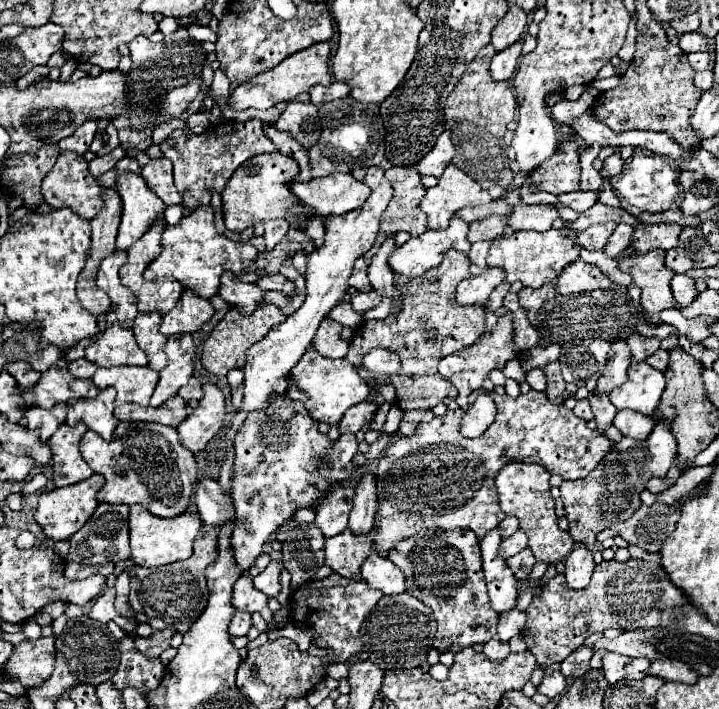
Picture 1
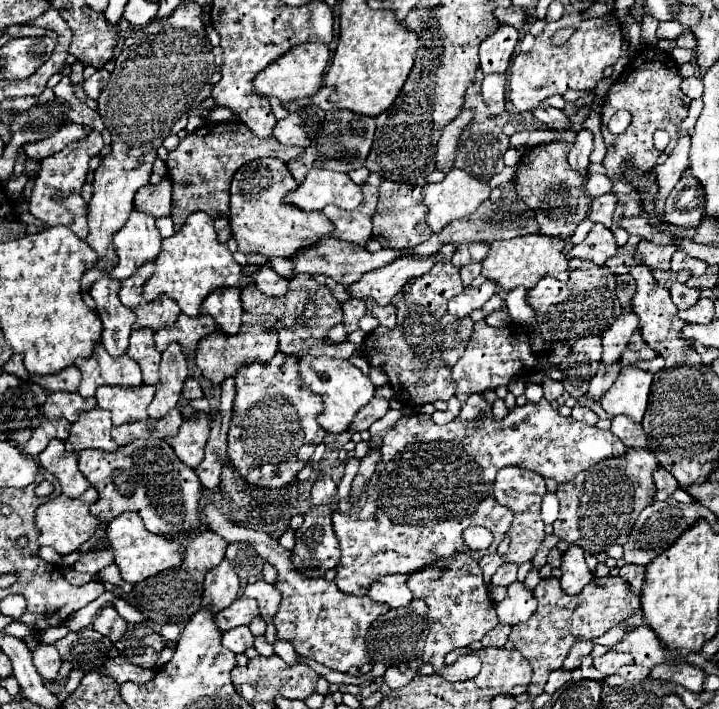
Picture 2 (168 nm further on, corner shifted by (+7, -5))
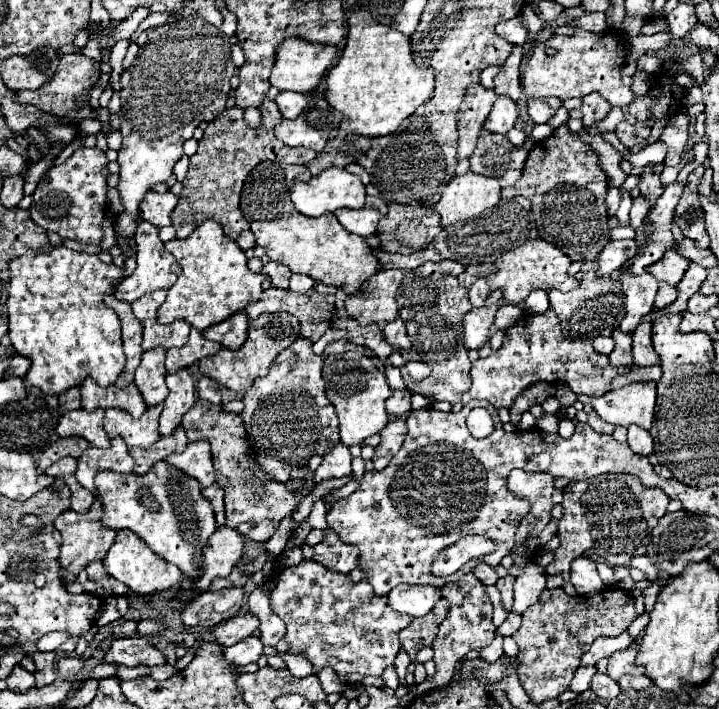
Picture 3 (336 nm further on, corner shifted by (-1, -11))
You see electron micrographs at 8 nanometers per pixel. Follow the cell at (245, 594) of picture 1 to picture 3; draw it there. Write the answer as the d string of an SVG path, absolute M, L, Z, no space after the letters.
M239 614L229 618L227 622L219 624L213 630L213 636L221 646L233 646L241 642L243 638L251 636L257 630L257 618L253 614Z

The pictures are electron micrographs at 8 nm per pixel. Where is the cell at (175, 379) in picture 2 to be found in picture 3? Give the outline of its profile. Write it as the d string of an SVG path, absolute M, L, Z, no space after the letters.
M187 368L169 374L167 388L169 388L169 396L163 402L163 414L159 418L161 436L173 434L173 430L181 424L185 412L195 404L195 384Z

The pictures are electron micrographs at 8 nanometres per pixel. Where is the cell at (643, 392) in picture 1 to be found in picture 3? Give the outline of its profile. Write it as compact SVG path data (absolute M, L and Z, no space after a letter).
M655 382L625 384L600 397L581 394L577 400L593 406L595 412L613 426L637 424L649 430L655 416Z

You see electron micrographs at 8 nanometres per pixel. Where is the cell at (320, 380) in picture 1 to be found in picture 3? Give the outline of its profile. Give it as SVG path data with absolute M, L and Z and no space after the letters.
M371 358L363 360L327 360L325 364L325 382L327 382L327 396L333 402L339 414L339 432L341 442L347 446L361 444L365 438L379 434L385 424L389 422L389 414L385 410L385 400L393 394L387 384L383 372L371 366Z

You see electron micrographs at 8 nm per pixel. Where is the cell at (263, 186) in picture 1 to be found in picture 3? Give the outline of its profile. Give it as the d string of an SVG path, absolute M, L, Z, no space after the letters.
M261 162L249 172L243 184L241 212L251 224L257 246L265 248L273 262L285 264L293 272L309 274L327 286L337 286L345 294L357 294L357 290L381 270L381 264L373 256L371 246L367 246L361 236L347 232L335 214L327 212L319 218L309 218L293 208L293 202L289 200L291 186L295 180L309 178L309 170L301 164Z

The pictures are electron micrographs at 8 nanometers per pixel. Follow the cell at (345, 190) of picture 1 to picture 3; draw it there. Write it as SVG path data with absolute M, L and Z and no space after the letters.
M329 168L319 176L313 176L309 182L295 182L295 186L291 188L291 200L301 214L317 218L339 208L361 208L365 204L365 186L359 176L349 174L345 168Z

